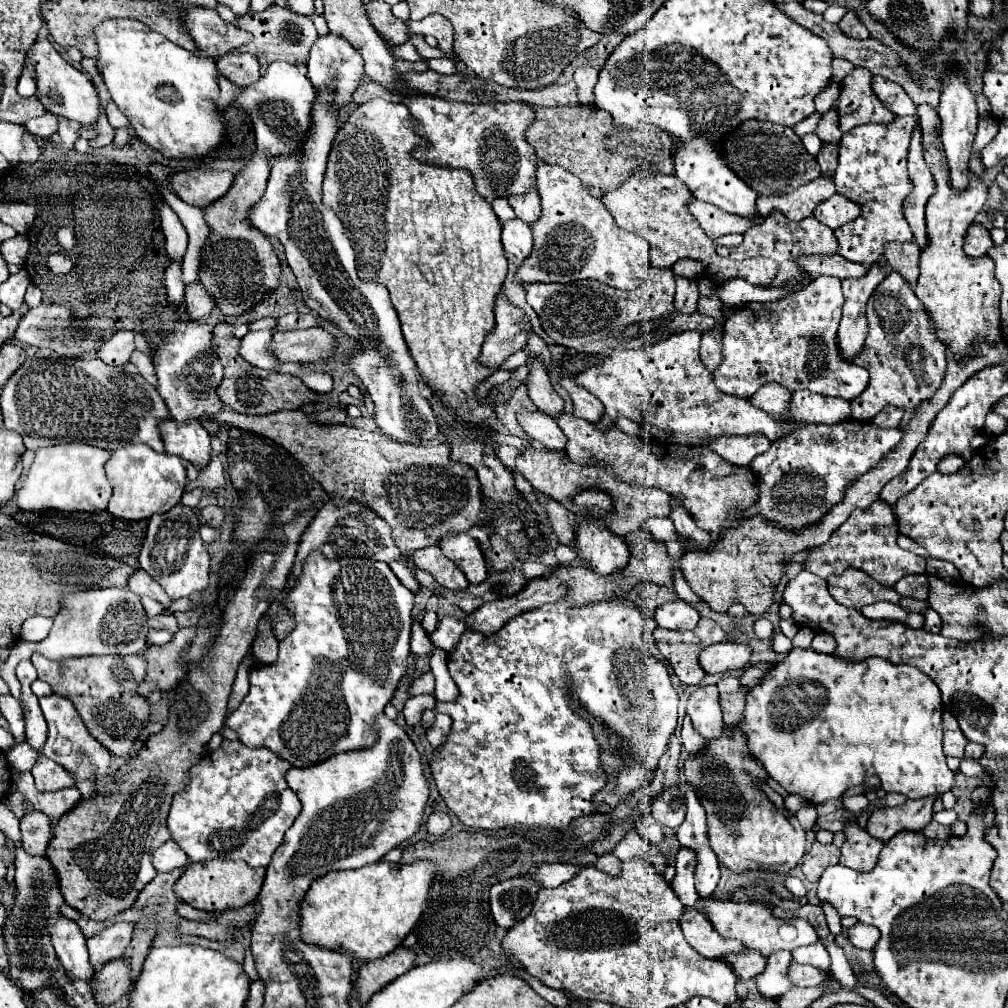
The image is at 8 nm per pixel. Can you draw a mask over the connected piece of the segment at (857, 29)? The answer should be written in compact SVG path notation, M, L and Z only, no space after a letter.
M848 11L848 13L844 15L844 19L838 23L838 27L842 29L844 35L854 37L854 39L866 39L866 37L870 37L868 29L860 23L860 19L854 15L854 11Z

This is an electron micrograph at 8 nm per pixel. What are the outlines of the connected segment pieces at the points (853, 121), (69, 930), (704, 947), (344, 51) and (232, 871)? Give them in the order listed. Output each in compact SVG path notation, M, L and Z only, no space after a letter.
M854 67L842 81L842 91L836 103L840 115L840 131L848 133L866 123L892 123L896 115L880 103L872 89L872 73L864 67Z
M60 917L56 923L52 923L52 945L70 979L90 981L94 977L94 967L88 959L86 937L74 921Z
M686 907L682 919L682 931L686 941L704 957L722 957L724 953L744 953L746 947L740 941L724 939L718 931L708 923L704 915L700 915L694 907Z
M326 35L326 37L320 37L312 45L310 57L308 57L308 77L310 77L314 87L332 85L332 89L336 89L336 93L338 93L338 105L340 107L344 107L352 101L352 93L360 85L362 73L364 73L364 69L362 69L360 53L352 45L344 43L344 39L334 37L334 35Z
M212 859L208 863L190 863L186 867L186 871L182 873L180 881L176 883L174 891L184 903L188 903L196 909L204 909L204 911L242 909L256 901L260 887L264 883L264 875L266 875L264 867L252 869L252 867L248 867L248 863L240 863L240 861Z

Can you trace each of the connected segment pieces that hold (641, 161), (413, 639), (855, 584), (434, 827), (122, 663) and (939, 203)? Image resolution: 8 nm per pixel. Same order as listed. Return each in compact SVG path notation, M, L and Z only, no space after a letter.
M530 105L534 109L534 121L532 127L528 127L526 131L526 139L528 143L536 149L536 155L540 161L544 163L552 163L552 165L560 165L568 171L572 171L574 175L580 177L584 189L590 195L602 197L602 193L616 189L622 181L626 181L630 175L634 175L640 169L656 169L662 173L674 173L674 141L670 139L670 135L662 129L630 129L630 127L618 127L614 125L612 117L592 105L580 105L580 107L538 107L538 105Z
M414 617L414 621L412 621L412 635L410 635L410 651L414 655L426 655L430 651L430 645L432 643L430 643L428 633L422 629L420 619Z
M848 569L842 575L830 575L826 581L830 595L848 609L862 609L876 601L900 603L900 595L894 587L880 587L880 583L876 583L870 575L864 575L864 571Z
M434 811L426 823L428 833L432 835L444 835L450 831L450 817L444 811Z
M34 653L32 663L38 677L46 681L56 695L72 701L96 741L100 741L116 757L130 755L138 733L148 725L152 713L148 699L138 693L138 685L146 675L146 661L142 655L85 656L68 659L68 663L52 663L44 655Z
M918 105L918 123L922 127L922 145L924 159L934 175L936 191L926 203L926 227L928 227L928 251L920 255L920 277L914 287L916 297L924 303L938 339L952 349L954 355L972 355L974 337L982 335L986 343L1000 343L1000 283L996 283L992 259L984 257L974 261L964 253L964 237L976 215L986 203L988 187L982 183L982 177L970 171L970 183L964 189L950 187L948 181L948 163L940 143L940 117L938 111L930 105Z

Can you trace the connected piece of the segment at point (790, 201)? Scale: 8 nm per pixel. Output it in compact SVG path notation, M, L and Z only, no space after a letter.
M818 177L810 181L808 185L802 185L800 189L794 189L788 195L770 195L770 197L758 197L758 211L762 217L770 215L772 209L782 211L788 219L800 221L802 217L812 217L814 209L820 201L832 197L836 193L834 181L830 177Z

